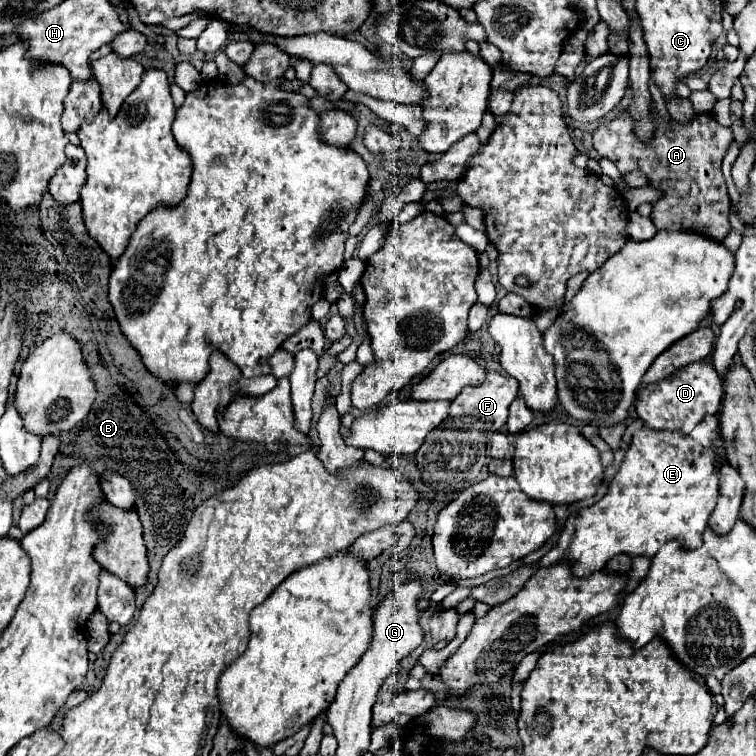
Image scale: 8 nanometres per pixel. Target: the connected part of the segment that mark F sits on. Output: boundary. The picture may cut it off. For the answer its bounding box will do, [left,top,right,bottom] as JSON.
[450,372,518,432]

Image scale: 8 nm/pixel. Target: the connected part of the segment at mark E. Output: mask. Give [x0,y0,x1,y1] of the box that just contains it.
[564,416,724,576]

